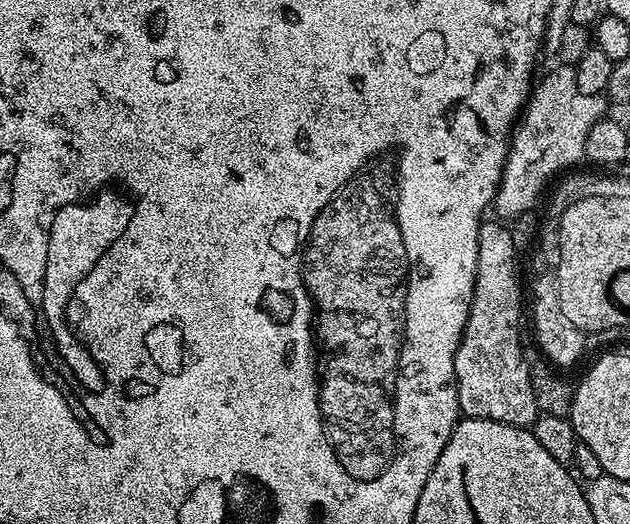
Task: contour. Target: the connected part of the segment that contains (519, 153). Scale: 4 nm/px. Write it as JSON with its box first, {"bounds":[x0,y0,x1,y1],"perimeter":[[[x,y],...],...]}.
{"bounds":[494,63,605,219],"perimeter":[[[560,63],[556,67],[541,81],[539,78],[535,82],[524,112],[520,114],[512,130],[508,158],[494,202],[497,218],[513,219],[523,212],[535,210],[536,200],[540,196],[543,198],[549,188],[548,180],[555,173],[563,174],[579,166],[576,165],[579,161],[585,160],[586,135],[590,135],[590,127],[594,127],[594,123],[605,116],[605,98],[582,95],[582,91],[578,91],[578,75],[573,66]]]}

